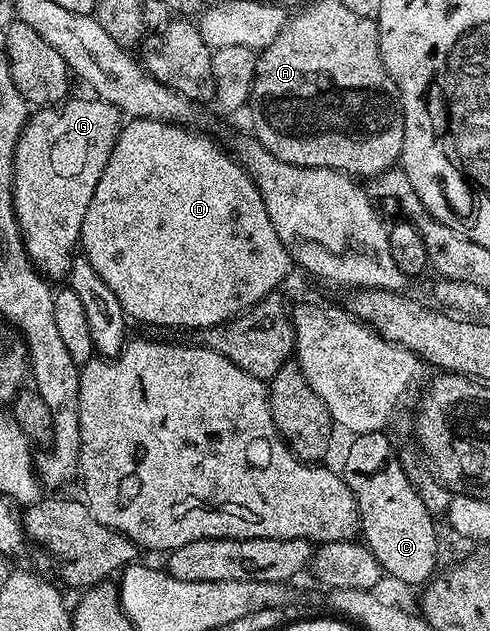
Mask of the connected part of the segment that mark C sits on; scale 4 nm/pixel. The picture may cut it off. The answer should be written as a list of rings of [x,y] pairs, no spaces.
[[[387,432],[358,433],[351,444],[350,455],[347,456],[345,469],[342,472],[346,486],[353,492],[357,500],[357,509],[360,512],[360,530],[363,544],[374,555],[374,559],[380,564],[380,568],[389,577],[392,576],[397,582],[402,579],[416,581],[426,575],[433,575],[436,569],[436,525],[432,513],[426,511],[426,503],[418,499],[418,491],[406,479],[406,471],[402,471],[402,463],[397,450],[392,449],[388,442]]]

